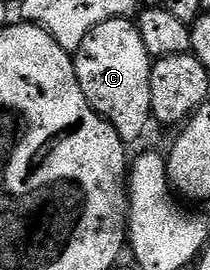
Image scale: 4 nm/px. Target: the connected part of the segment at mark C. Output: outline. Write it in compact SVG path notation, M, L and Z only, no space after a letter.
M127 18L101 22L89 30L73 59L77 82L81 82L91 109L105 117L124 142L141 139L143 131L153 124L149 94L153 58L149 50L145 50L145 42L141 42L138 27Z

